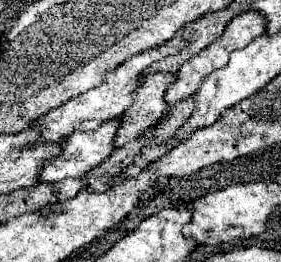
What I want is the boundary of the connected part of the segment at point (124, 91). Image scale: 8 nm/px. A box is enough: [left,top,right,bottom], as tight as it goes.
[31,36,189,140]

